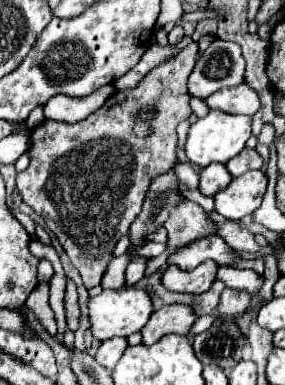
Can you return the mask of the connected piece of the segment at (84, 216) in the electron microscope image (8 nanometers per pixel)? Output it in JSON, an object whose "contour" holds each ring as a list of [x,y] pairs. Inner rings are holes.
{"contour":[[[191,42],[173,60],[151,70],[137,88],[115,92],[105,102],[105,106],[101,106],[89,118],[73,126],[65,126],[59,122],[43,122],[31,132],[31,164],[27,166],[27,170],[17,174],[17,190],[23,196],[23,202],[27,202],[35,212],[45,218],[47,228],[51,228],[51,232],[57,236],[59,244],[67,252],[69,260],[79,270],[85,288],[93,288],[101,282],[101,274],[111,262],[111,250],[117,240],[129,232],[131,222],[141,212],[151,180],[165,174],[169,166],[173,166],[177,160],[175,148],[178,138],[175,126],[181,120],[187,120],[191,114],[189,96],[185,96],[185,78],[189,78],[197,58],[199,48]],[[141,110],[153,112],[153,120],[149,122],[151,134],[147,138],[139,138],[135,134],[135,120]]]}

